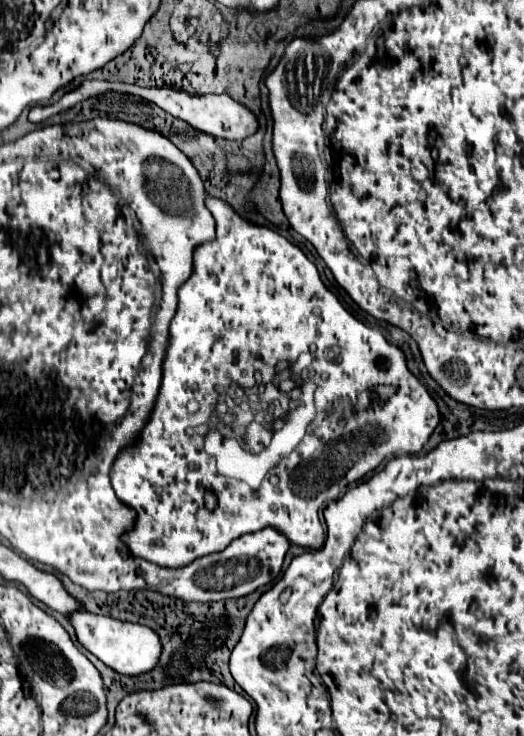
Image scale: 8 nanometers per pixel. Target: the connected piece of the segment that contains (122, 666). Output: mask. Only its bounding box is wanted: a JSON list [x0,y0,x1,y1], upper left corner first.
[69,613,163,675]

